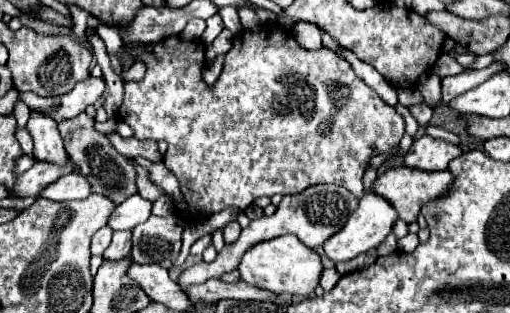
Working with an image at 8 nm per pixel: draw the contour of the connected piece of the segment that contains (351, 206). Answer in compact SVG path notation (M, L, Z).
M315 185L315 187L309 187L305 189L303 193L299 195L285 195L277 207L277 211L271 215L271 217L261 217L261 219L255 219L249 223L247 229L241 231L241 237L231 243L231 245L225 245L223 251L217 255L217 259L213 263L205 263L205 261L199 261L195 265L191 265L189 269L185 269L181 275L179 275L179 287L185 288L189 285L199 285L199 283L205 283L207 279L221 279L223 273L229 273L229 271L235 271L239 267L239 261L241 257L251 249L255 247L257 243L261 241L269 241L269 239L275 239L275 237L281 237L281 235L287 235L287 233L293 233L297 235L307 247L311 249L317 249L317 247L323 247L323 243L327 239L331 239L337 231L343 229L343 225L347 223L349 215L357 209L357 199L343 187L337 187L337 185Z

